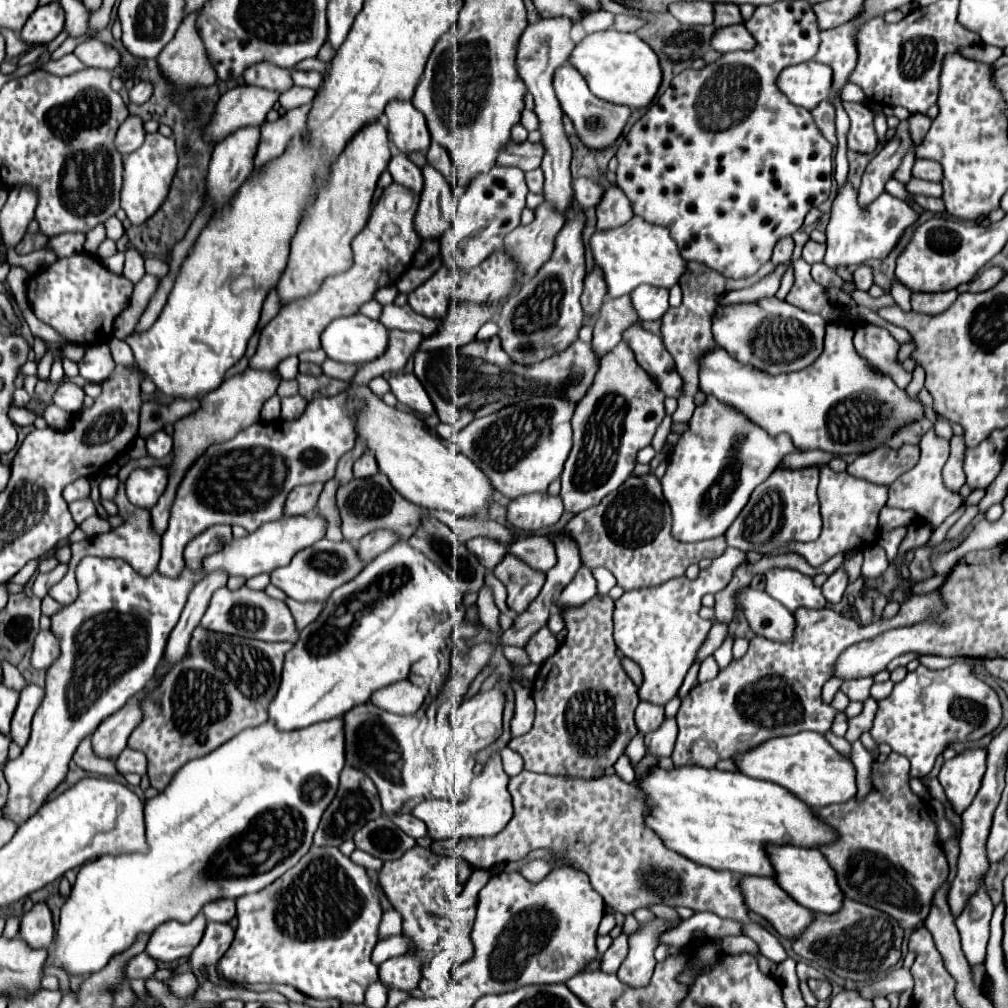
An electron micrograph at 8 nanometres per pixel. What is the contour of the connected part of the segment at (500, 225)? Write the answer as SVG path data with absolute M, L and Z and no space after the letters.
M495 166L491 172L477 176L467 192L457 200L457 212L451 228L441 238L443 266L459 272L473 270L487 260L495 250L501 248L503 238L519 226L521 210L525 208L525 174L519 168Z

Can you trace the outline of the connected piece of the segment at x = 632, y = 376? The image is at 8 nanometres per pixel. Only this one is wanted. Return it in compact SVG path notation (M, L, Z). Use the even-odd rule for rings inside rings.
M625 340L601 358L595 382L575 406L571 418L573 448L561 474L561 500L567 512L579 514L599 504L631 476L637 452L651 444L657 426L665 418L663 400L663 392L659 392L651 376L639 368Z

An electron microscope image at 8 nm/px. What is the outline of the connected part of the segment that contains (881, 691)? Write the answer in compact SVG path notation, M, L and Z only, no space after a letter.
M891 680L881 682L881 684L873 684L873 686L871 686L871 696L873 696L875 700L883 700L883 698L887 698L887 696L891 694L891 690L893 690L893 682L891 682Z

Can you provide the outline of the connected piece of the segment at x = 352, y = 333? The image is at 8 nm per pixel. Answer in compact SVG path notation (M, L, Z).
M353 314L333 320L321 334L321 348L327 352L327 356L331 360L345 364L365 364L377 360L379 356L383 356L383 350L387 350L387 344L389 344L387 328L381 322L371 320L363 314Z

